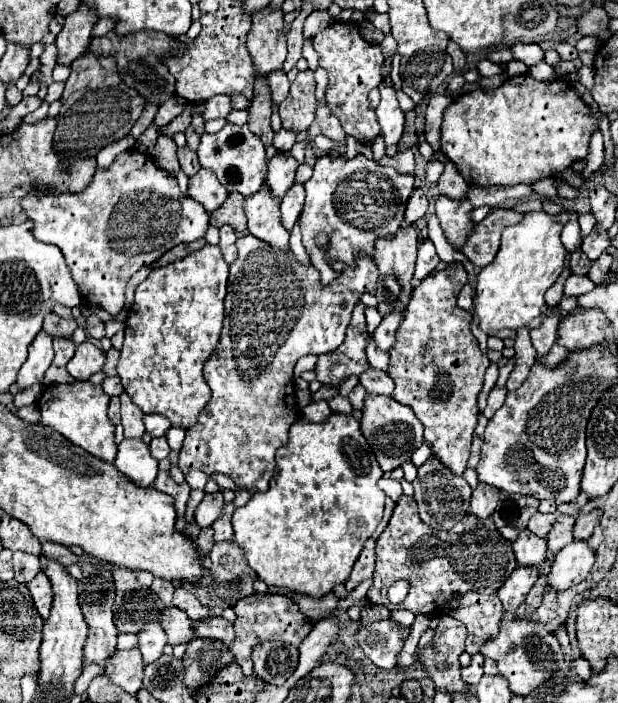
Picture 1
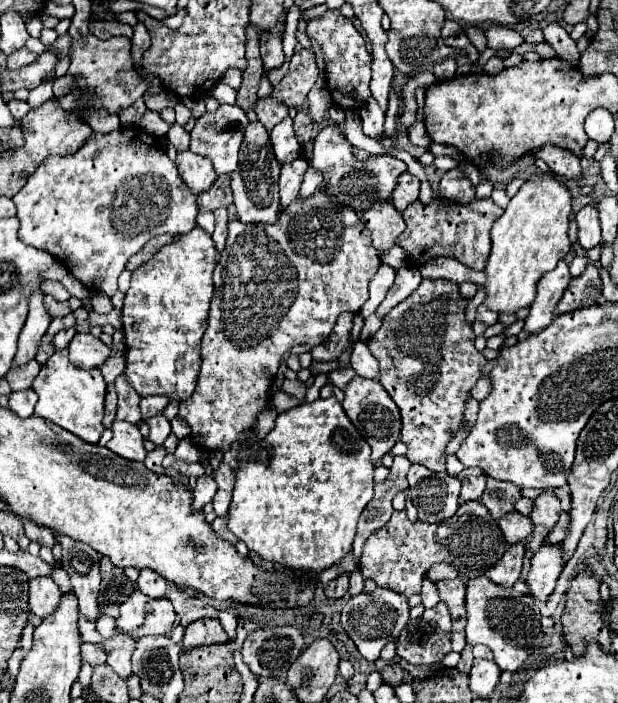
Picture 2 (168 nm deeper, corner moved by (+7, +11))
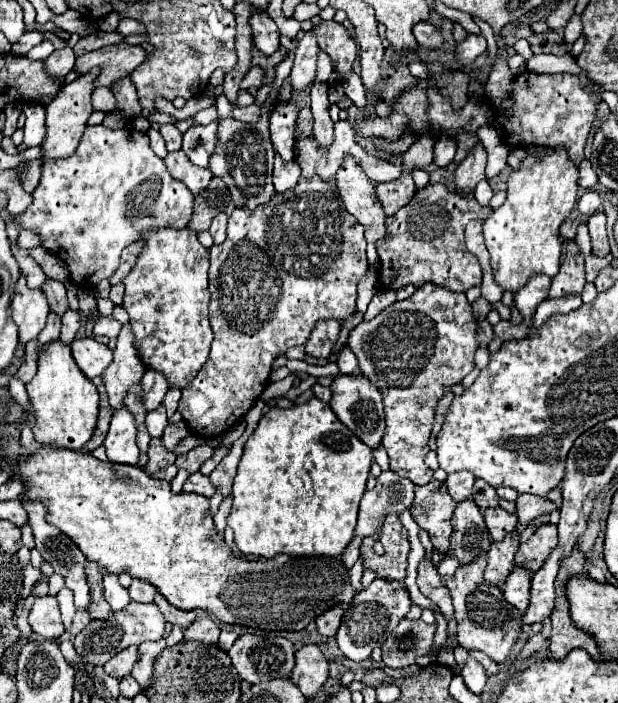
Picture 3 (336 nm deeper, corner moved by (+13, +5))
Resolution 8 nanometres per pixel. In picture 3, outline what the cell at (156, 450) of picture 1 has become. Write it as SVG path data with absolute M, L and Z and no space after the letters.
M164 405L158 411L150 411L146 415L146 427L148 427L150 437L162 437L166 425L168 425L168 421L166 421L166 409L164 409Z

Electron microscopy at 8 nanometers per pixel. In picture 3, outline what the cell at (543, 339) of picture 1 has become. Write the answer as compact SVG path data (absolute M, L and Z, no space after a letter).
M534 275L524 289L516 291L514 295L514 305L522 313L524 323L530 323L534 317L536 307L548 299L548 287L550 287L550 277L546 275Z

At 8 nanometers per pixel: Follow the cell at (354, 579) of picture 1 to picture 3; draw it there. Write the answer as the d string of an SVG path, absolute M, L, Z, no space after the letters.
M330 607L326 613L316 617L316 627L322 635L334 637L338 627L340 627L340 619L342 619L342 609L340 607Z

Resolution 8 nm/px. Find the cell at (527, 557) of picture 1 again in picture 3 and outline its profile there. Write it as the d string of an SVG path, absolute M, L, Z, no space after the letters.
M496 507L496 509L488 509L484 513L484 519L486 519L486 527L492 535L494 541L500 541L504 539L506 535L512 535L518 527L518 519L516 515L504 511L502 507Z

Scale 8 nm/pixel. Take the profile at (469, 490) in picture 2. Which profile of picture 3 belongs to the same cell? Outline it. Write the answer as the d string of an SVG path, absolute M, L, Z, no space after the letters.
M458 471L458 473L450 473L448 479L444 481L452 499L456 503L466 501L472 497L472 487L474 487L474 475L470 471Z

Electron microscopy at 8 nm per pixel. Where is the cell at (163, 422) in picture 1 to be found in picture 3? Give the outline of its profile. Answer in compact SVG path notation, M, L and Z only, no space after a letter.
M146 371L142 377L142 401L146 411L154 411L162 405L168 391L168 381L158 371Z

